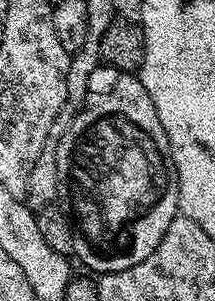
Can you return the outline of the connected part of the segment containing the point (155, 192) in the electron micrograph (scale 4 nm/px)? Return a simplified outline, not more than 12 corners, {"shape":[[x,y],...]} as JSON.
{"shape":[[100,63],[58,148],[73,256],[128,271],[179,216],[160,115]]}

